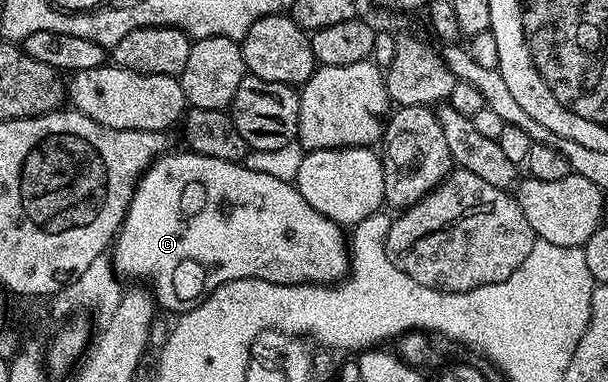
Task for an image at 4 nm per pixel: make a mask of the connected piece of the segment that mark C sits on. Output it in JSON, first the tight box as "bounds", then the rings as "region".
{"bounds":[113,150,351,306],"region":[[[182,150],[170,151],[164,156],[158,156],[150,164],[148,170],[141,175],[141,181],[137,183],[137,189],[133,191],[133,197],[129,203],[129,209],[125,215],[125,221],[121,223],[121,230],[117,233],[113,244],[113,256],[116,267],[122,277],[130,276],[133,282],[145,282],[150,280],[151,291],[158,305],[164,306],[173,300],[173,292],[181,300],[188,302],[200,302],[209,293],[214,292],[221,284],[229,280],[262,280],[263,282],[275,282],[276,284],[335,284],[349,275],[351,263],[351,248],[347,243],[347,236],[343,233],[342,225],[331,222],[319,210],[307,206],[307,198],[299,194],[299,190],[288,180],[280,180],[266,172],[251,170],[241,162],[223,162],[223,158],[207,158],[198,152]]]}

